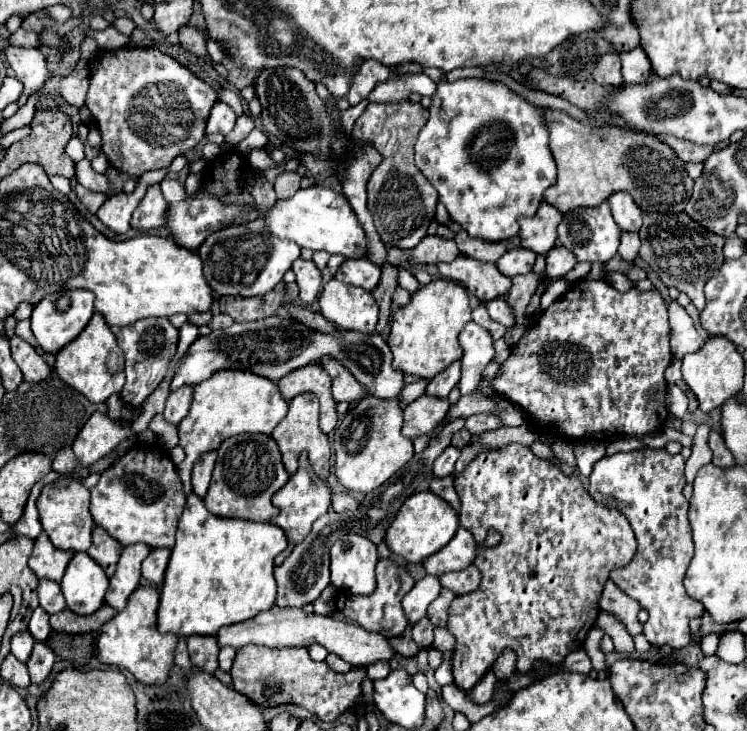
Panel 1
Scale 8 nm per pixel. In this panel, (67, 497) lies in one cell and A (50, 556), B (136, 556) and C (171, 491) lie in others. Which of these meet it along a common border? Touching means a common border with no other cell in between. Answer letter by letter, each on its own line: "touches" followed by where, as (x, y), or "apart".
A: touches (54, 545)
B: apart
C: touches (88, 508)

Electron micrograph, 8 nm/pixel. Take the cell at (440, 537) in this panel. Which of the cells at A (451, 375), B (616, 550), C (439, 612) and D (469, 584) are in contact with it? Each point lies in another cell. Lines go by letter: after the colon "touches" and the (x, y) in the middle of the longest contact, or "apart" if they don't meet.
A: apart
B: touches (458, 518)
C: apart
D: apart

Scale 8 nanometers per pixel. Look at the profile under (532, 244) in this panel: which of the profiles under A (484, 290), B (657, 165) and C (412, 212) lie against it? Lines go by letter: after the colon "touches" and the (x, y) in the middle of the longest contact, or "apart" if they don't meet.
A: apart
B: touches (555, 207)
C: apart

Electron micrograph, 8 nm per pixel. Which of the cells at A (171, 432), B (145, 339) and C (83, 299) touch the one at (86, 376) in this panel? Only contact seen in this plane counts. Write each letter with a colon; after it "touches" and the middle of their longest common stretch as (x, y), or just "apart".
A: apart
B: touches (124, 362)
C: touches (77, 336)

